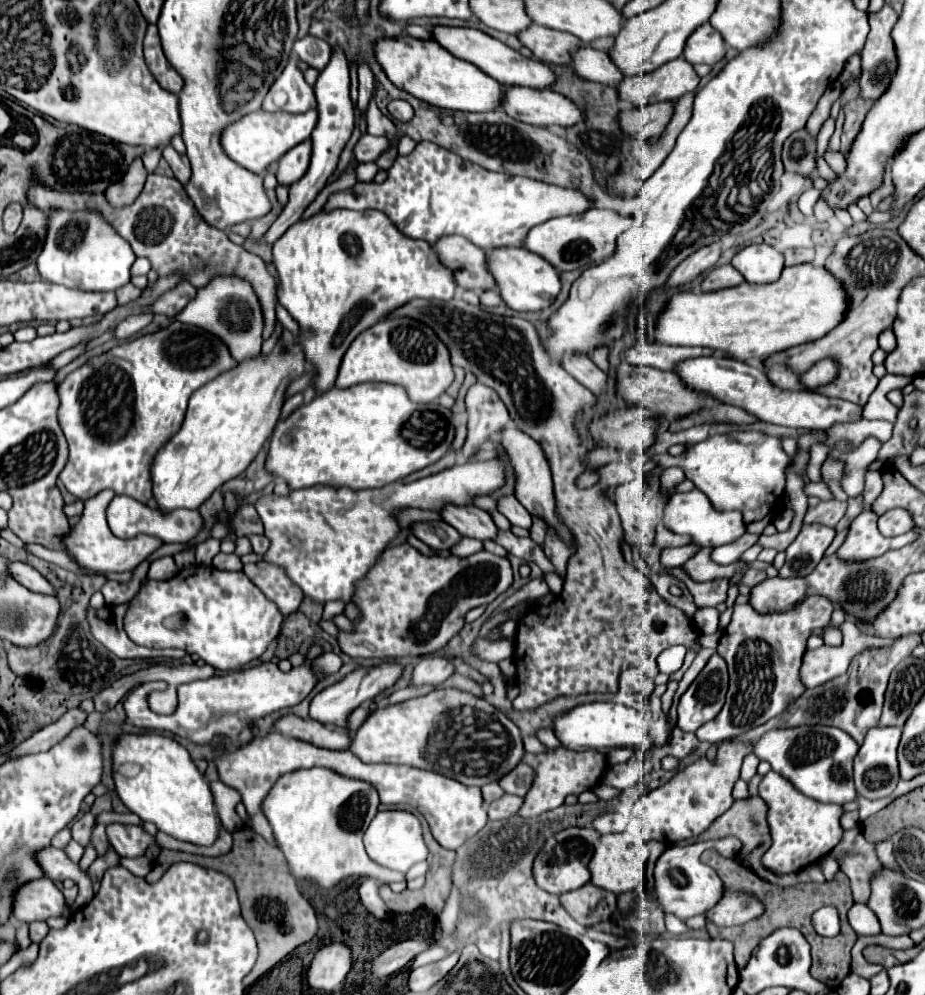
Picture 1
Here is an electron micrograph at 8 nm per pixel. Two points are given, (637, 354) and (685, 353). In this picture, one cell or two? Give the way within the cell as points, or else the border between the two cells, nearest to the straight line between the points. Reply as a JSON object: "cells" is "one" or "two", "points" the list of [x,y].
{"cells":"one","points":[[661,355]]}

